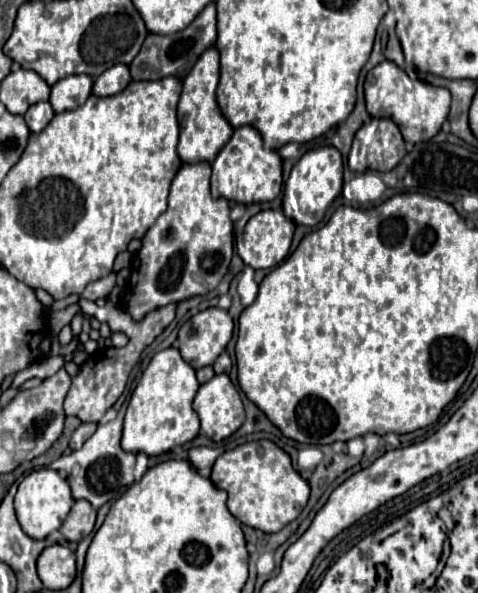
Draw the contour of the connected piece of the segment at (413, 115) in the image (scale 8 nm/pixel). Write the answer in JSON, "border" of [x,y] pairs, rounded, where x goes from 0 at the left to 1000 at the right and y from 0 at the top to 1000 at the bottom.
{"border":[[[799,103],[778,120],[770,120],[762,137],[762,157],[770,191],[778,197],[820,201],[833,211],[845,238],[854,241],[904,234],[921,221],[941,187],[941,153],[933,147],[908,147],[874,133],[862,137],[849,120],[820,103]]]}

